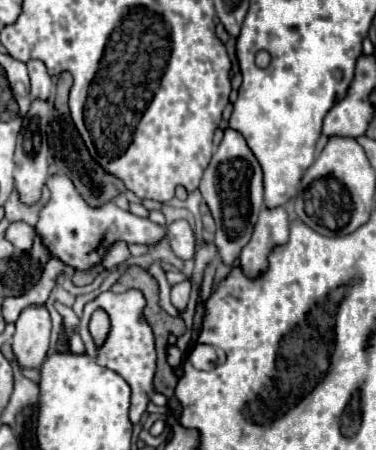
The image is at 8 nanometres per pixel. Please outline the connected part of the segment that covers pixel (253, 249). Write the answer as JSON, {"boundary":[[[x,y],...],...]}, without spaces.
{"boundary":[[[283,207],[263,209],[259,213],[259,221],[255,225],[253,237],[243,247],[239,265],[249,279],[255,279],[259,273],[267,269],[267,257],[273,247],[285,245],[289,241],[289,219]]]}

